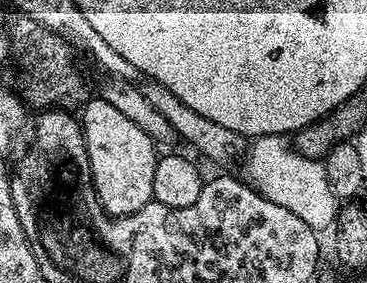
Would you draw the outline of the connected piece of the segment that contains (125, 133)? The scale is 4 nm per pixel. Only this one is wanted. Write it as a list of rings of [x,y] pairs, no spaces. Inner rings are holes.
[[[101,96],[91,97],[81,110],[80,121],[98,203],[107,214],[115,218],[128,216],[144,208],[144,204],[148,204],[154,197],[152,176],[156,176],[156,164],[160,157],[159,151],[154,151],[154,139],[137,124],[132,124],[128,116],[112,108],[112,104],[108,104],[108,100]]]

